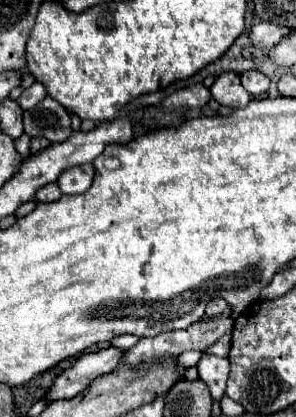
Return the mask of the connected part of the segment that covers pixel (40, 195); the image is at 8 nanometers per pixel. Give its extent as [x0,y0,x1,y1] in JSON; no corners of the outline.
[35,182,61,202]

